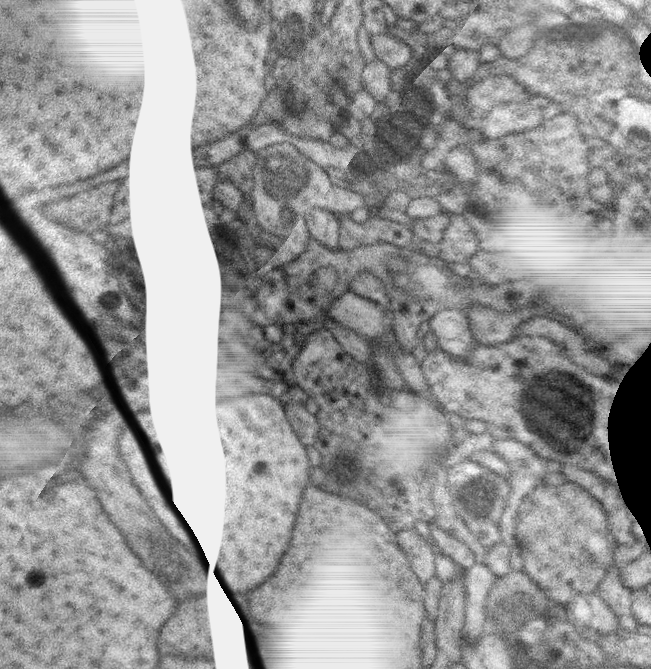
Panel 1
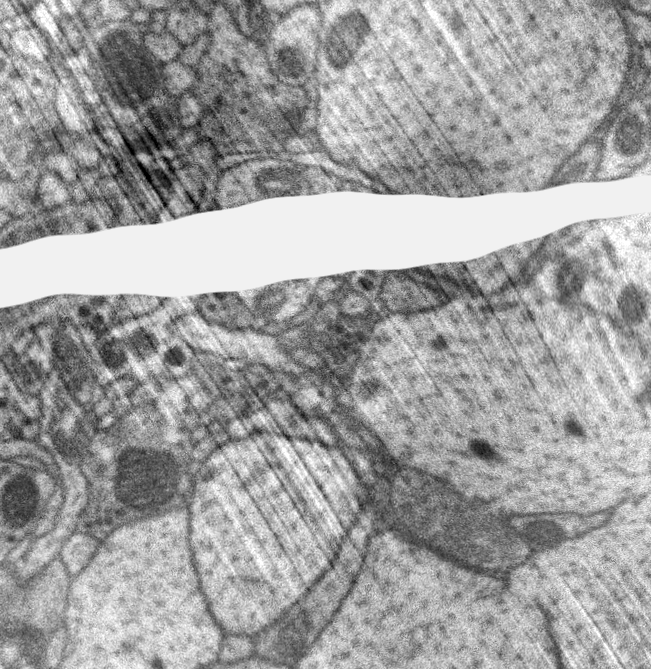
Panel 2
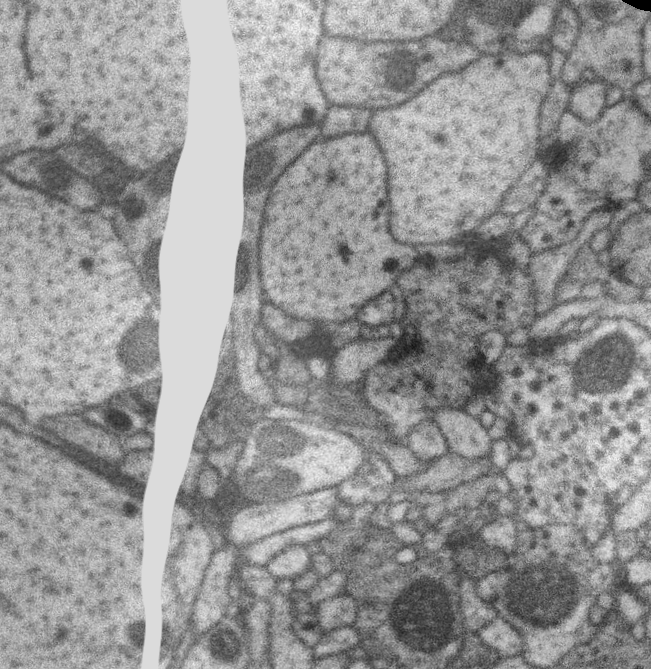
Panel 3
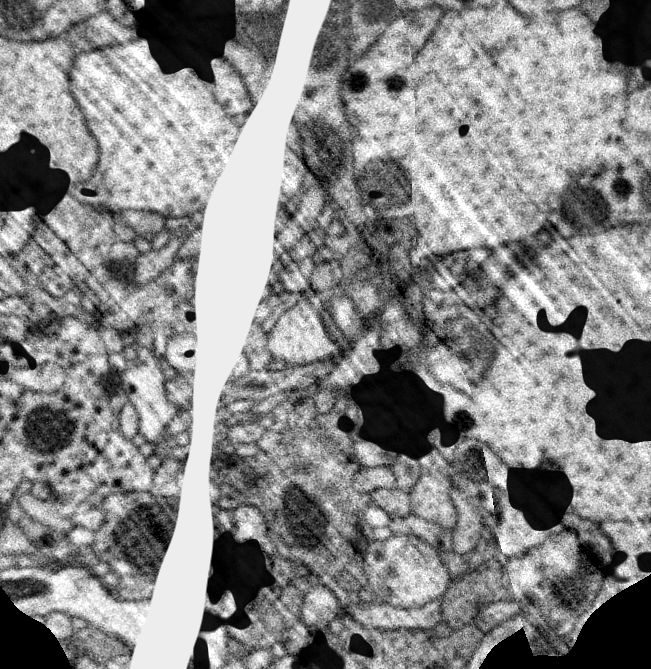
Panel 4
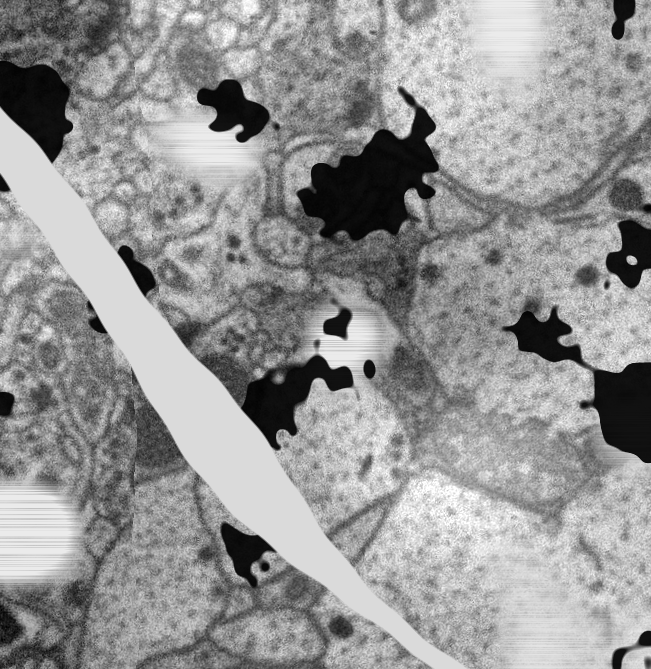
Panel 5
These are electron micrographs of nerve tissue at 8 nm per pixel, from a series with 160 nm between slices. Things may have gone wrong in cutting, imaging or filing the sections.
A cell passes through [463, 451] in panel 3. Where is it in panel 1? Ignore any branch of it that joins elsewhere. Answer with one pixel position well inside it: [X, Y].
[367, 320]

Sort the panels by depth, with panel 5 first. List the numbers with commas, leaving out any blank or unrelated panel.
5, 2, 1, 3, 4

